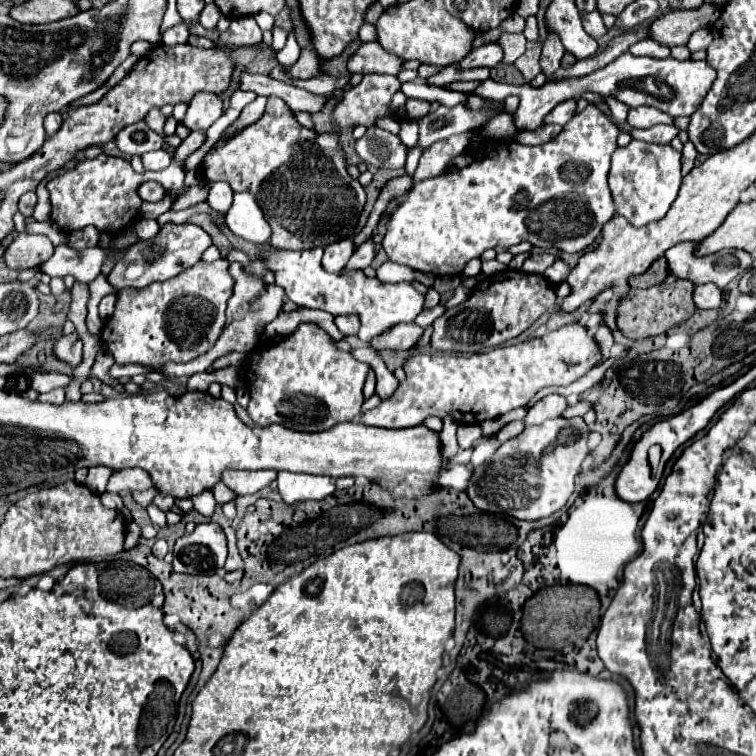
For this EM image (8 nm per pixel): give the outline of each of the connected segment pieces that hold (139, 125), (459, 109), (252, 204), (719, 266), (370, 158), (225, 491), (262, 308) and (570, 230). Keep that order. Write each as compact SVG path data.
M144 120L136 122L136 124L130 124L126 128L122 128L118 132L118 136L114 138L116 146L120 152L124 154L130 154L130 156L142 156L146 152L152 152L152 150L160 150L164 148L166 144L178 148L182 144L182 140L178 136L158 136L156 132L152 132Z
M464 102L456 104L454 108L442 106L436 112L430 112L428 116L424 116L418 122L420 124L418 144L426 150L430 144L434 144L434 142L438 142L442 138L448 138L452 134L482 128L490 116L492 114L486 112L486 110L480 110L480 112L468 110Z
M234 192L234 202L226 212L226 226L236 236L254 244L264 244L270 240L270 226L264 220L254 194L250 192Z
M678 244L666 254L668 274L672 278L690 280L692 284L714 282L718 288L724 288L732 278L740 276L750 268L752 256L738 250L722 250L710 256L694 256L694 244Z
M376 126L368 128L366 134L356 140L354 150L366 164L378 168L402 168L406 164L406 146L400 138Z
M218 482L218 484L212 488L212 494L214 494L214 498L216 498L216 502L218 502L218 504L232 502L232 500L236 498L236 494L234 494L226 484L222 484L222 482Z
M232 262L230 264L230 274L234 278L234 294L232 298L228 300L228 308L226 308L226 324L222 328L222 334L218 338L218 342L214 344L214 348L210 348L210 352L190 360L190 362L168 362L160 368L148 368L148 366L140 366L140 364L128 364L128 366L118 366L114 364L110 374L114 378L126 378L126 376L136 376L136 374L148 374L148 372L160 372L168 378L172 376L190 376L190 374L196 374L196 372L204 372L206 368L212 366L212 362L228 352L252 352L254 346L258 344L258 336L256 336L256 326L258 324L268 324L272 322L278 314L280 314L280 308L282 308L282 300L284 300L284 292L282 288L278 288L276 284L272 286L264 286L262 278L258 276L252 276L252 274L246 274L244 268L238 264L238 262Z
M592 104L576 114L554 140L540 146L482 140L478 130L474 130L470 132L472 146L480 144L480 148L488 150L490 156L476 160L468 168L452 170L418 182L390 216L382 248L392 262L436 276L456 276L462 272L468 260L480 258L484 250L510 248L520 242L530 242L542 250L562 250L570 254L582 252L598 238L602 226L616 216L606 178L610 170L610 156L618 148L618 134L618 128Z

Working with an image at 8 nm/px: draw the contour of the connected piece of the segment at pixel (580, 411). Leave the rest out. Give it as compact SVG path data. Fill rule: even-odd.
M582 400L578 402L576 406L568 406L564 412L562 412L562 418L572 418L572 416L584 416L586 412L590 410L590 402L588 400Z

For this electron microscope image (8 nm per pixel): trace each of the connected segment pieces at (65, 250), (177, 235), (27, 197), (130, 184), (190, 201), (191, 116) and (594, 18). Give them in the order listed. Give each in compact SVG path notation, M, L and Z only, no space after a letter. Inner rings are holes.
M62 244L38 268L42 274L48 274L50 278L54 278L54 276L64 278L64 276L72 274L78 282L90 284L100 274L104 254L106 254L106 250L102 250L100 246L86 248L86 250L74 250L74 248Z
M164 224L160 228L160 232L154 236L154 240L138 240L136 244L132 244L124 258L114 266L114 270L108 274L108 282L116 288L116 290L122 290L122 288L146 288L154 282L164 282L164 280L170 280L174 276L178 276L178 272L194 266L204 250L212 244L210 236L200 228L200 226L194 226L194 224ZM134 266L136 268L136 278L128 278L128 268Z
M28 192L28 194L24 194L24 196L20 198L20 204L18 204L18 208L20 208L20 214L24 214L24 216L32 216L36 202L38 202L38 198L36 198L36 192Z
M106 154L96 158L82 158L74 168L48 180L46 188L50 192L50 204L52 204L50 218L64 232L74 232L86 226L94 226L100 234L118 234L126 230L126 226L132 224L130 220L138 218L140 214L140 198L136 196L136 188L142 180L162 182L166 190L182 188L184 160L180 162L174 160L166 170L160 170L160 172L136 174L130 162L122 158L114 158Z
M202 180L198 186L194 186L194 188L190 188L186 194L182 194L176 202L174 202L174 210L182 210L182 208L190 208L190 206L196 206L196 204L200 204L200 202L204 202L206 200L206 196L208 196L208 192L210 192L210 182L206 182L206 180Z
M198 92L188 104L186 116L180 120L188 130L208 130L222 116L222 100L210 92Z
M588 12L588 14L582 14L582 24L584 24L584 30L592 36L592 38L600 38L606 34L606 26L602 22L602 16L598 12Z

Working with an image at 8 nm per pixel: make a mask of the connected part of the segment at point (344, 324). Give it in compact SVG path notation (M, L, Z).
M336 316L334 322L336 322L338 330L340 330L344 336L352 336L352 334L356 334L358 328L360 328L358 316Z

